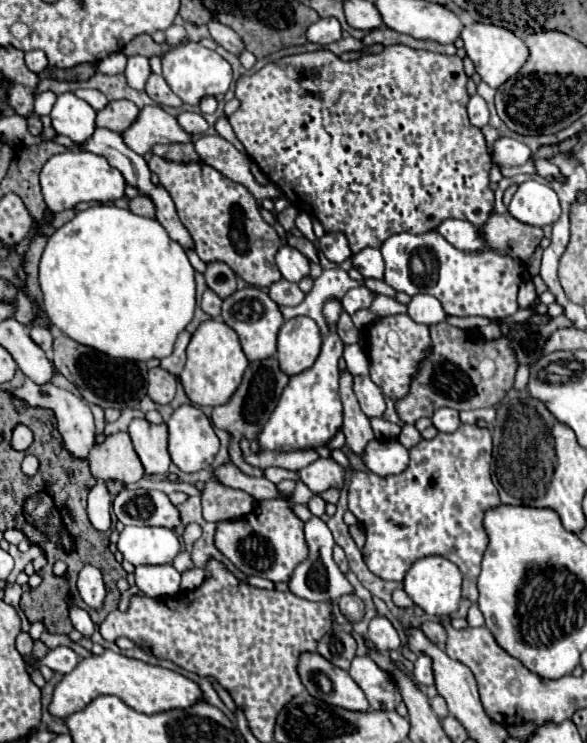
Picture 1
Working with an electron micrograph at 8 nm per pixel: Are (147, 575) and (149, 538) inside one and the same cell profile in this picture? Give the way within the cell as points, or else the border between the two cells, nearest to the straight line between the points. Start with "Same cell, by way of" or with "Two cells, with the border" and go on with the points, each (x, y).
Two cells, with the border (136, 567), (142, 565), (173, 565)

